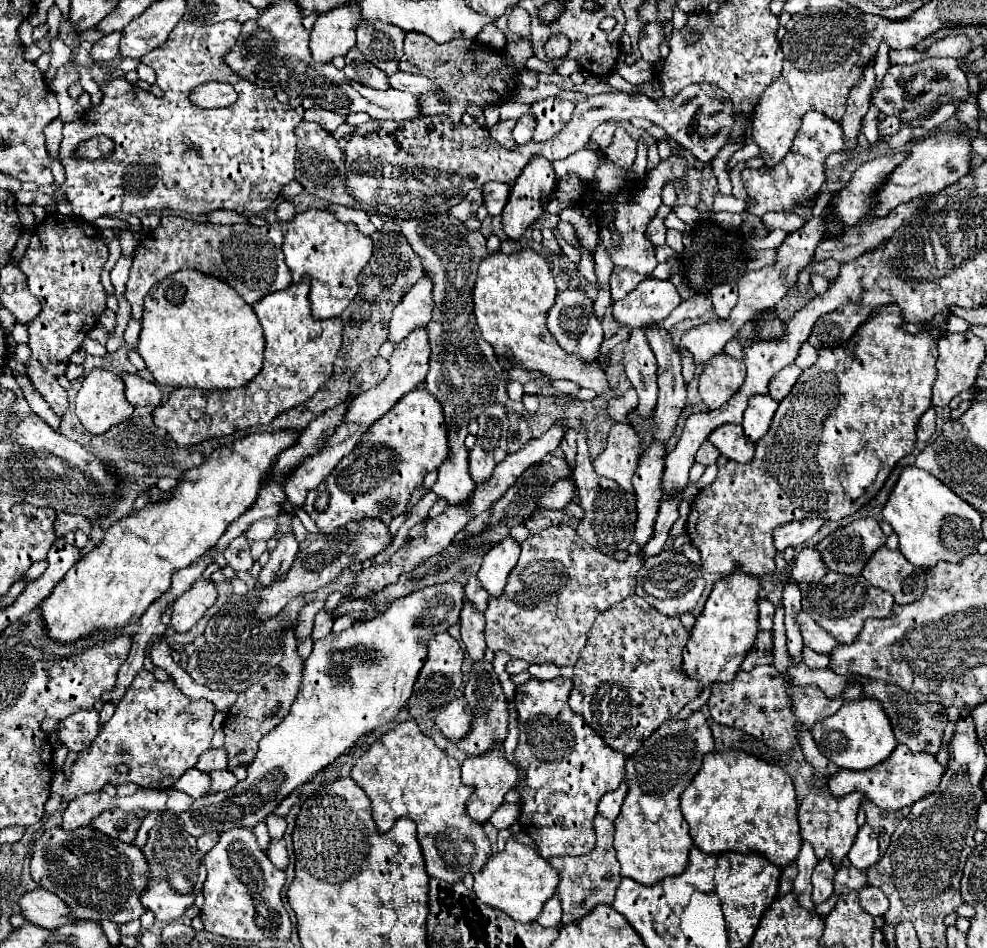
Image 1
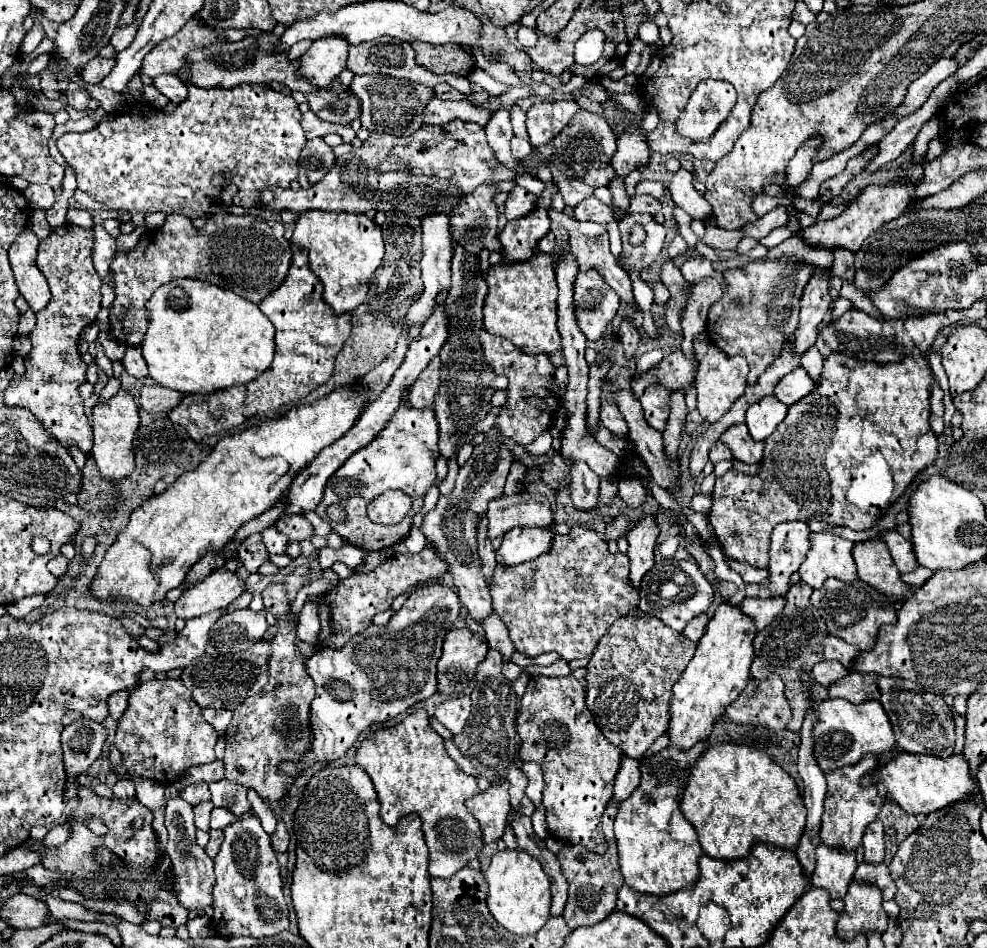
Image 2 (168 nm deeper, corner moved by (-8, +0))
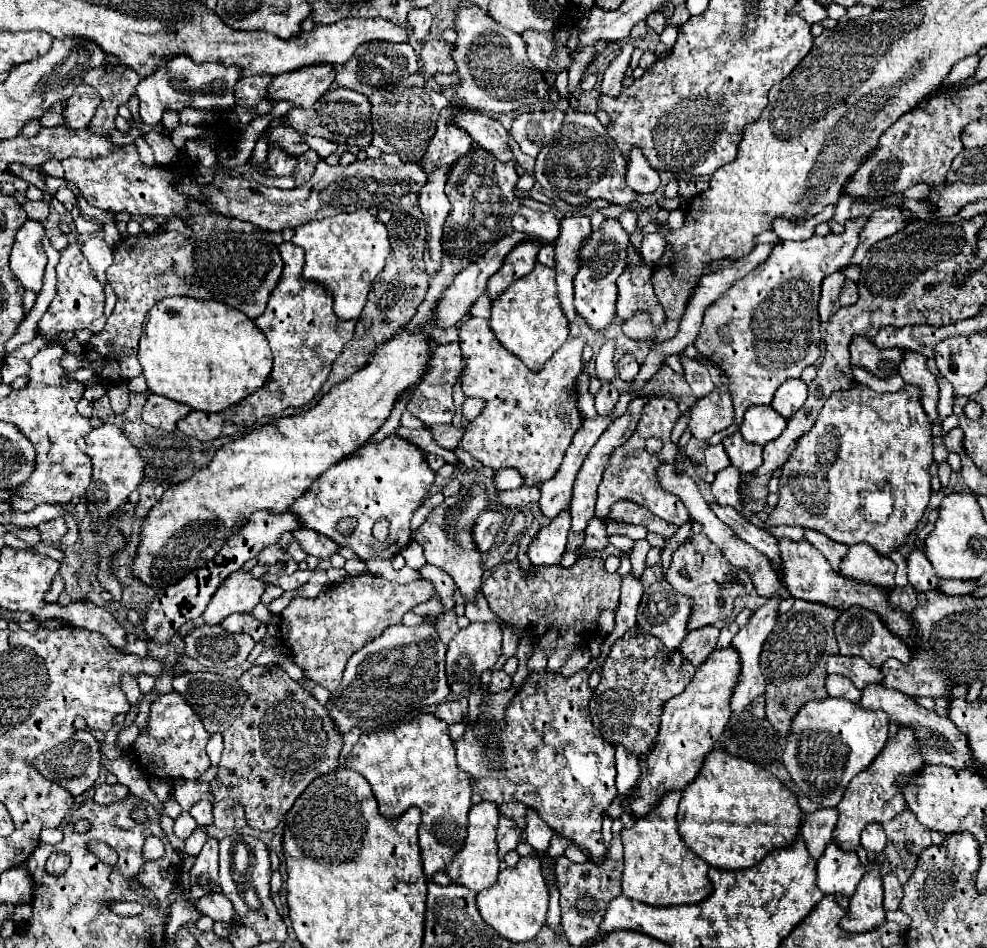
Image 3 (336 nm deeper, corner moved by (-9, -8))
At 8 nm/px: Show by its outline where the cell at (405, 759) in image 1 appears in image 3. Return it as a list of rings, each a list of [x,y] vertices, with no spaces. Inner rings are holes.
[[[420,714],[412,722],[388,730],[362,732],[348,754],[346,768],[360,772],[370,782],[384,818],[398,818],[412,806],[420,808],[422,824],[418,836],[424,874],[432,880],[436,872],[444,872],[452,858],[464,848],[468,810],[472,806],[470,776],[456,766],[448,724],[440,722],[434,714]]]

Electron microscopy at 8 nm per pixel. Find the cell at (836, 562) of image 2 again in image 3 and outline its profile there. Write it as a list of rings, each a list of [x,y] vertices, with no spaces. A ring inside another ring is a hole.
[[[806,530],[804,538],[826,556],[828,564],[830,564],[836,572],[840,572],[842,558],[844,558],[844,554],[848,554],[850,546],[840,544],[840,542],[836,542],[836,540],[830,540],[828,536],[824,536],[824,534],[820,534],[820,532],[814,532],[814,530]]]

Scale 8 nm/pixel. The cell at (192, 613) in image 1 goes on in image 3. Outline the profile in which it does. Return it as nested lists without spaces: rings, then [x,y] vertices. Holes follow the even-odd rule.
[[[232,572],[214,592],[202,618],[204,624],[218,624],[234,612],[250,612],[266,588],[266,582],[254,578],[250,572]]]

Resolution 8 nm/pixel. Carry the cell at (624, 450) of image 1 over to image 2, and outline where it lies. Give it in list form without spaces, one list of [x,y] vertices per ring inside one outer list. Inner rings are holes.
[[[603,400],[601,402],[601,414],[599,420],[603,422],[603,426],[607,426],[613,434],[617,434],[619,438],[627,438],[627,422],[623,420],[619,408],[615,406],[615,402],[611,400]]]

